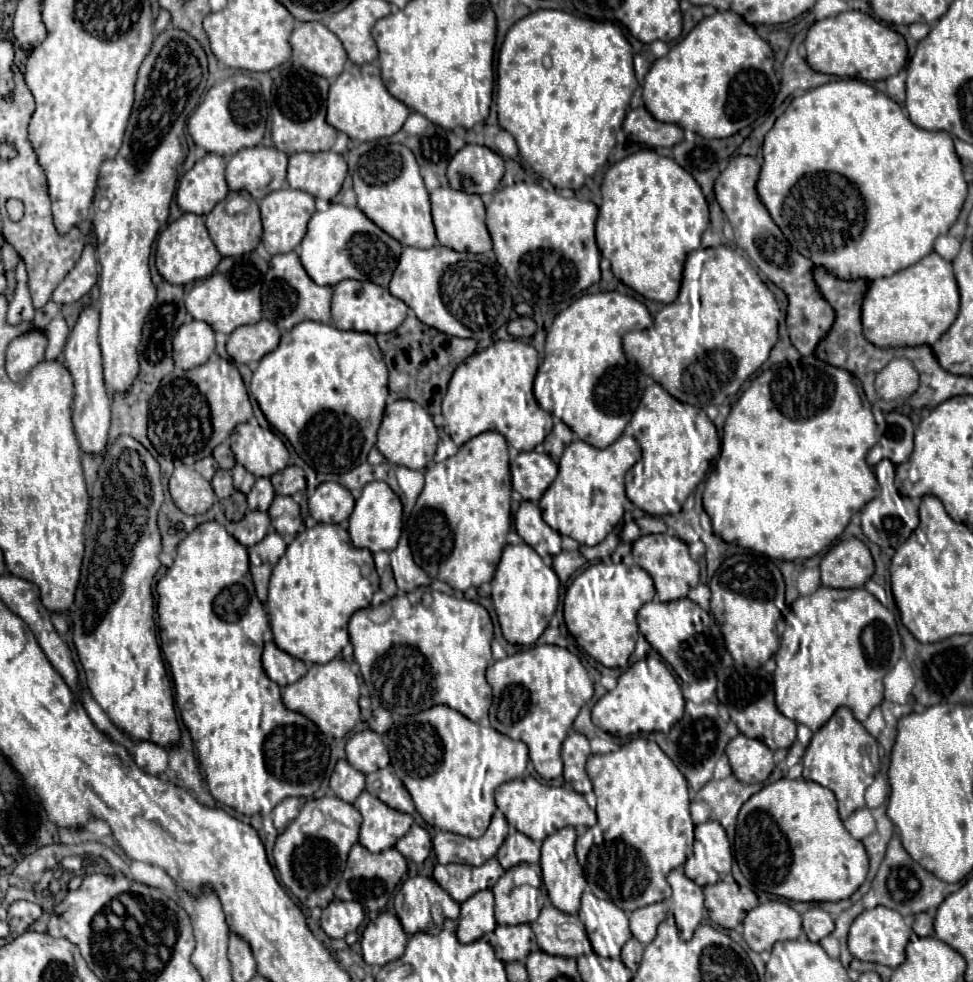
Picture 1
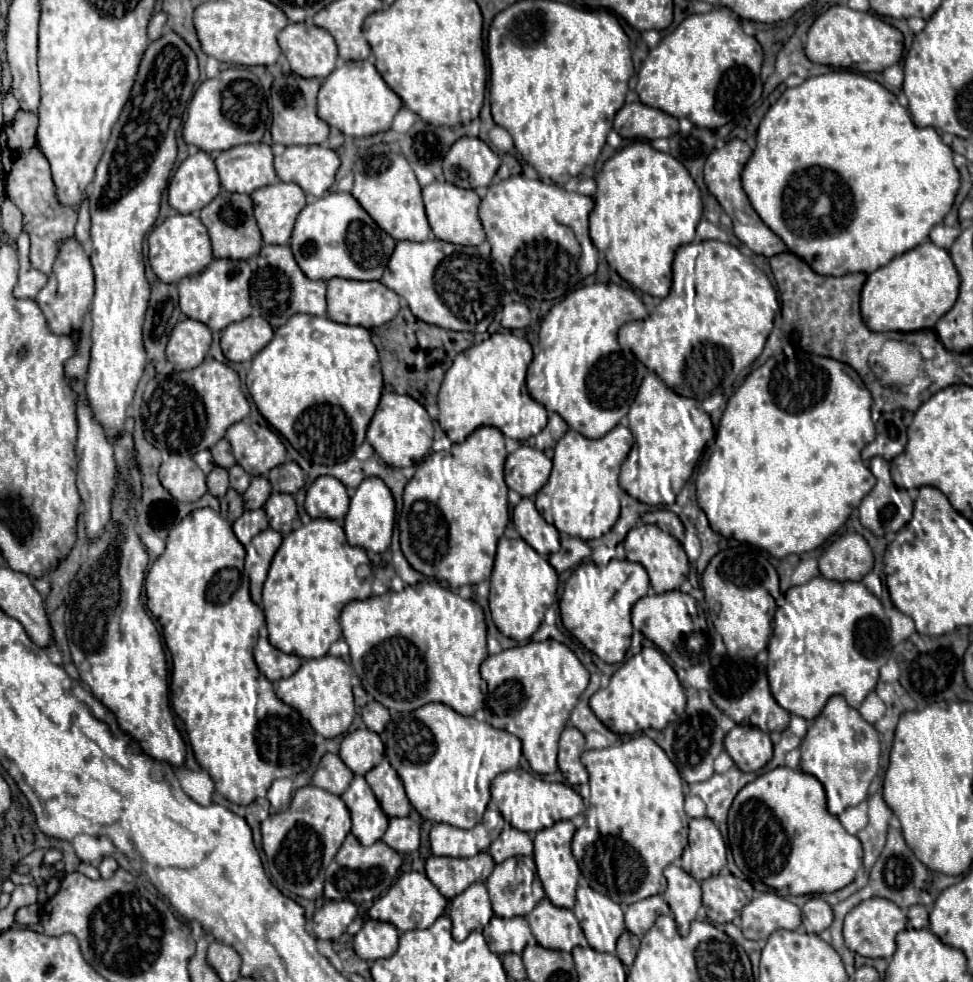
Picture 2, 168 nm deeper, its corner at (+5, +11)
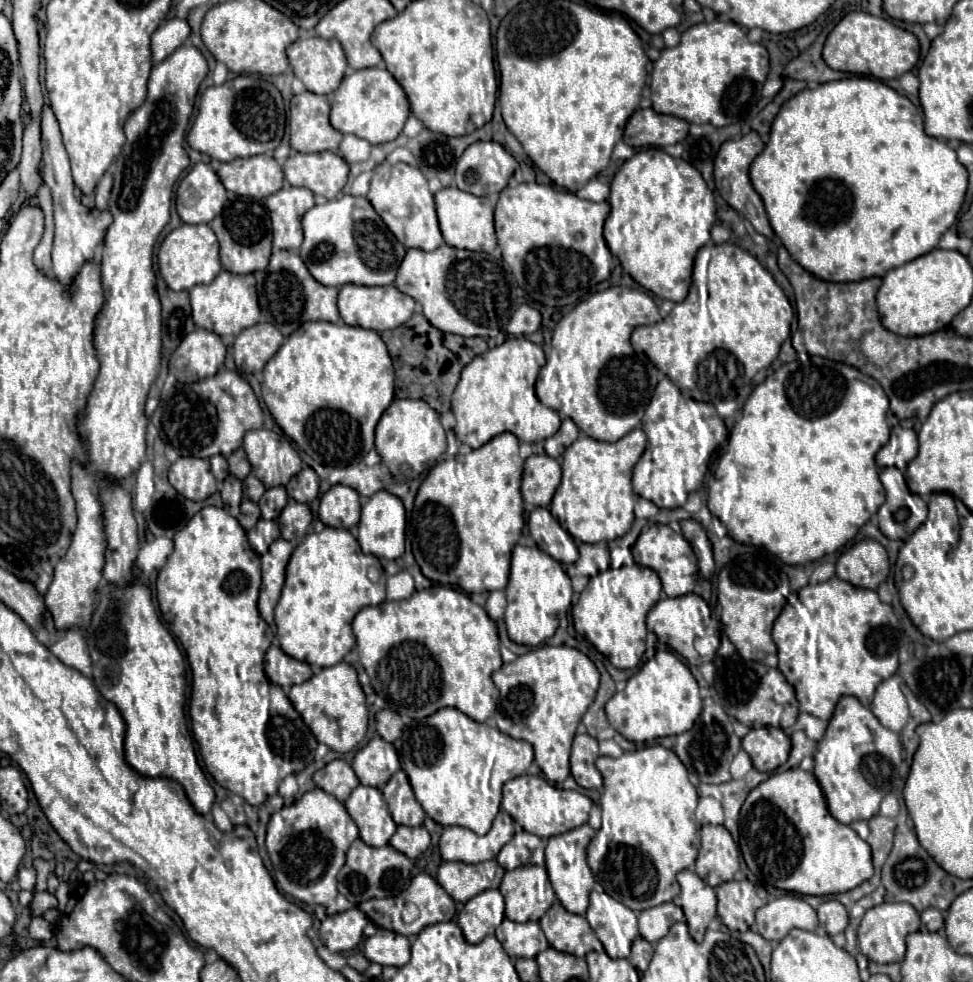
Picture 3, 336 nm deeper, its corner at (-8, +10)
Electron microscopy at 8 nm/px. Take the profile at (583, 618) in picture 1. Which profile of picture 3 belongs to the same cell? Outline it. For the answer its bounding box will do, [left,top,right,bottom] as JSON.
[573,566,661,670]

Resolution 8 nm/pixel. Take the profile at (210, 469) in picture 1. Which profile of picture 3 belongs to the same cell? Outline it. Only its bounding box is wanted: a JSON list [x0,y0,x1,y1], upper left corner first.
[211,456,229,482]

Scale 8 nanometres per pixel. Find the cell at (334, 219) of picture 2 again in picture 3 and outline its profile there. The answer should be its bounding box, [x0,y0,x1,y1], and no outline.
[299,196,405,288]

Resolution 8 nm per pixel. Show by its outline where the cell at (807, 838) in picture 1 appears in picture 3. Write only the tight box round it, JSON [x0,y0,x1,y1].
[739,768,873,896]

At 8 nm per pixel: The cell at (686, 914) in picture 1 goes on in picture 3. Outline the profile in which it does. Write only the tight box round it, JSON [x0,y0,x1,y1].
[677,870,717,942]

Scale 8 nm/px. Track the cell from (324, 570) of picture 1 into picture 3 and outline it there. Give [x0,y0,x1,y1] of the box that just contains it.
[275,528,385,666]

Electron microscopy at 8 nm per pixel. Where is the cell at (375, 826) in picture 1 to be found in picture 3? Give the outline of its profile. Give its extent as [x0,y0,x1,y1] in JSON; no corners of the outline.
[345,786,397,846]

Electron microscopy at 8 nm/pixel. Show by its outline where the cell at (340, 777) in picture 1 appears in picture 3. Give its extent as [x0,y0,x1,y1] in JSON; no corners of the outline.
[313,760,359,802]

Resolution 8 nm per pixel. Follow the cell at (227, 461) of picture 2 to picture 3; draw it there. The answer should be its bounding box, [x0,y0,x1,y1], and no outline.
[227,448,251,480]

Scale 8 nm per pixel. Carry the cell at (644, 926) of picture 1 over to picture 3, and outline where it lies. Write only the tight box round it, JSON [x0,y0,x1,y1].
[639,902,685,944]

